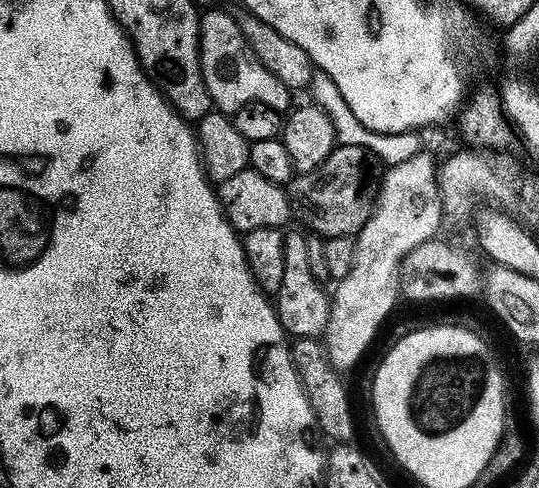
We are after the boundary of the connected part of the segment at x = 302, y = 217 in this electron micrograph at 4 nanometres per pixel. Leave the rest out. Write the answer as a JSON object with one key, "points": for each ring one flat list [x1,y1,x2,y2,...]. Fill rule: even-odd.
{"points":[[337,144,313,171,296,175,288,185,290,213,306,226,310,235,326,238,353,238,373,215,379,185,378,163,362,146]]}

